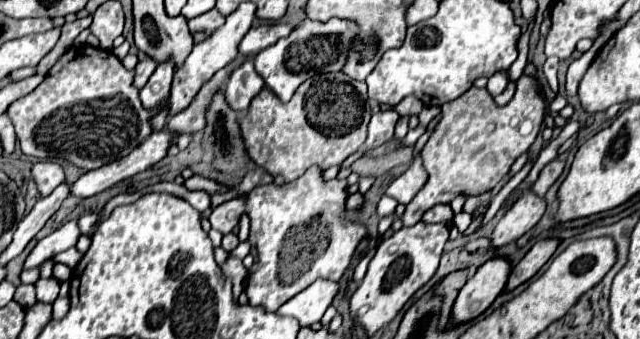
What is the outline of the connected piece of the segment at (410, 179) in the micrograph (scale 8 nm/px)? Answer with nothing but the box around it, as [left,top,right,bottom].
[386,153,428,203]

